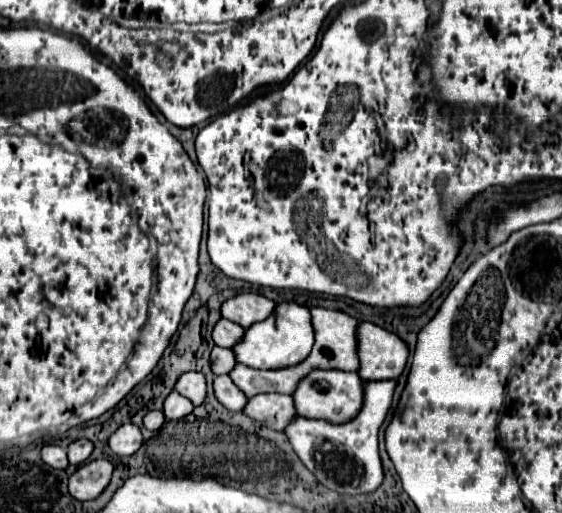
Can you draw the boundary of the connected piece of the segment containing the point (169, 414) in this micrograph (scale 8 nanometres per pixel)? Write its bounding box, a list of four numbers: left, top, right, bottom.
[163,391,193,419]

